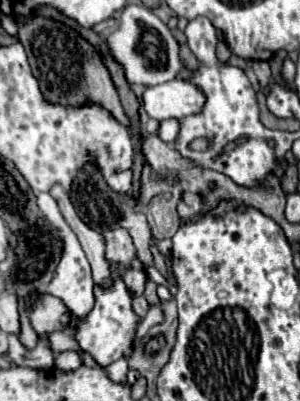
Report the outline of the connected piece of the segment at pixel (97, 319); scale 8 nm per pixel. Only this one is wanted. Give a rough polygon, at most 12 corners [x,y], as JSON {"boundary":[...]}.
{"boundary":[[112,264],[112,288],[70,326],[100,366],[132,354],[138,316]]}

